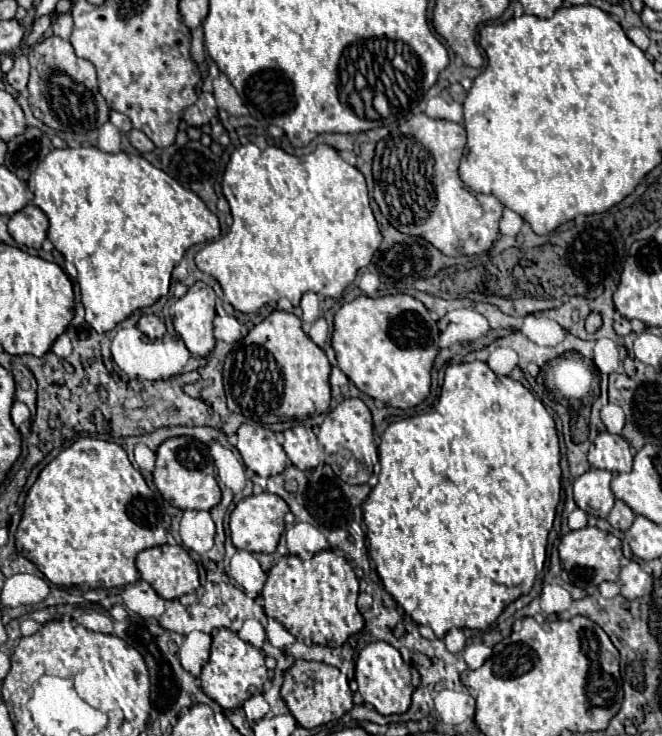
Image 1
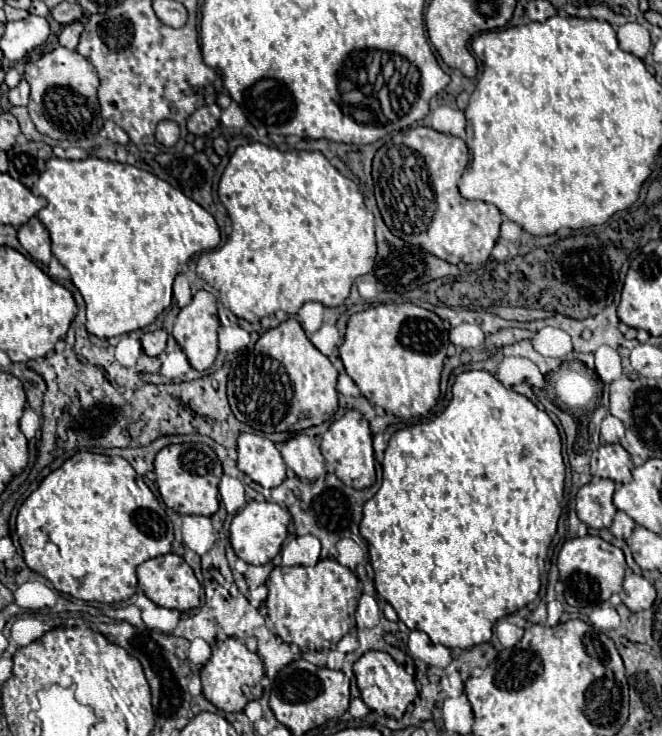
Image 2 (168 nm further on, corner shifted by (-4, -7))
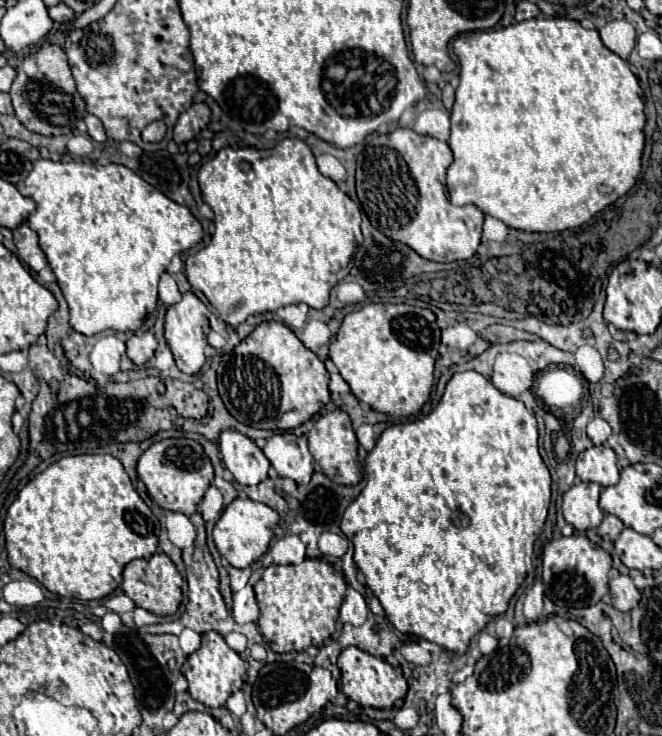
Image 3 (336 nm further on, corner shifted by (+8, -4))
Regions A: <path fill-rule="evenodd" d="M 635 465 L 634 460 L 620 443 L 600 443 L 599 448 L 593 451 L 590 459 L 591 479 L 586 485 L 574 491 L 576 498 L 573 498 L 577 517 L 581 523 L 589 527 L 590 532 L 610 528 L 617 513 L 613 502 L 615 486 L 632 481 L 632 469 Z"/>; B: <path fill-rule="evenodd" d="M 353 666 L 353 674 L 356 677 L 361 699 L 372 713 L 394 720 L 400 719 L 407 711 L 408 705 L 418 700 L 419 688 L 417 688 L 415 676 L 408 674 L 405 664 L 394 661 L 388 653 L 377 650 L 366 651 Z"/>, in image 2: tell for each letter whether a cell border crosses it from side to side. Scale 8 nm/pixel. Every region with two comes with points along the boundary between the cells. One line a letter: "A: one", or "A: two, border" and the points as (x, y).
A: two, border (591, 477), (595, 475), (609, 478), (616, 484)
B: one

